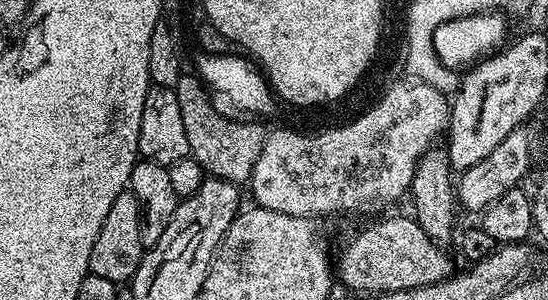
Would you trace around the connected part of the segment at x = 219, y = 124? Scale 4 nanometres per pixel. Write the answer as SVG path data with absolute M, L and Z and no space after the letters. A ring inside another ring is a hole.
M181 72L175 91L178 107L182 107L182 127L186 130L189 154L204 168L205 174L221 177L224 181L251 182L254 163L258 163L258 155L262 155L266 129L255 125L257 122L252 119L240 121L220 114L212 105L208 85L195 72Z

